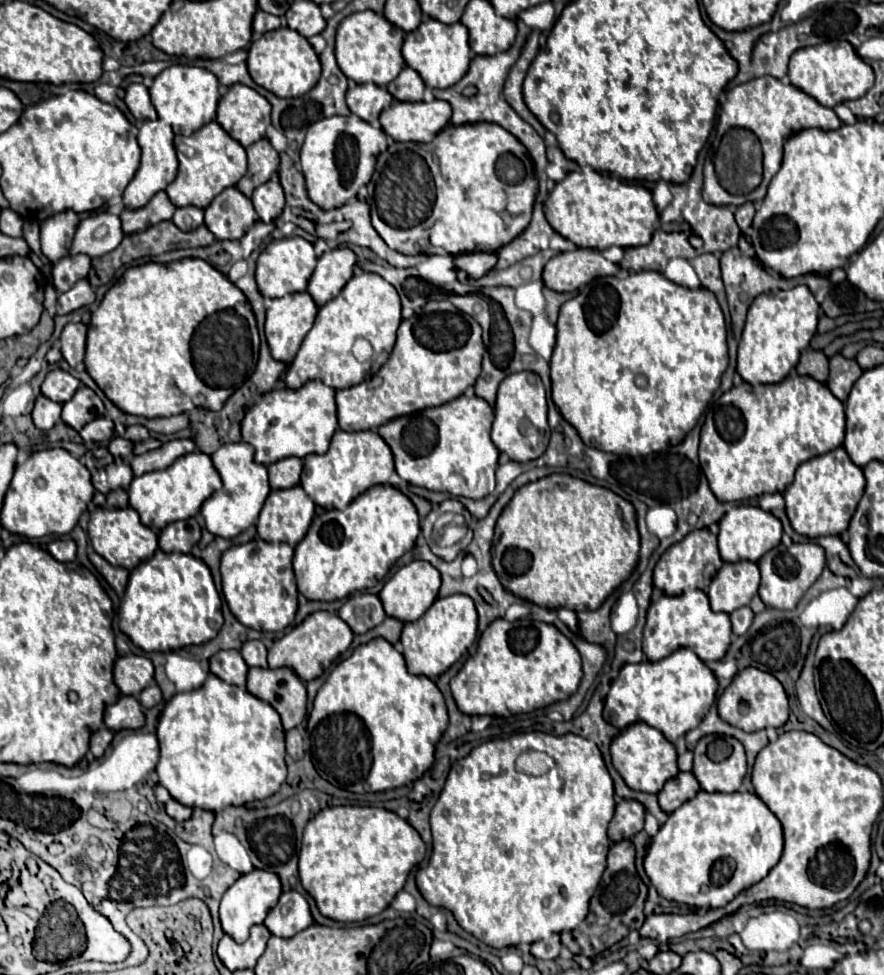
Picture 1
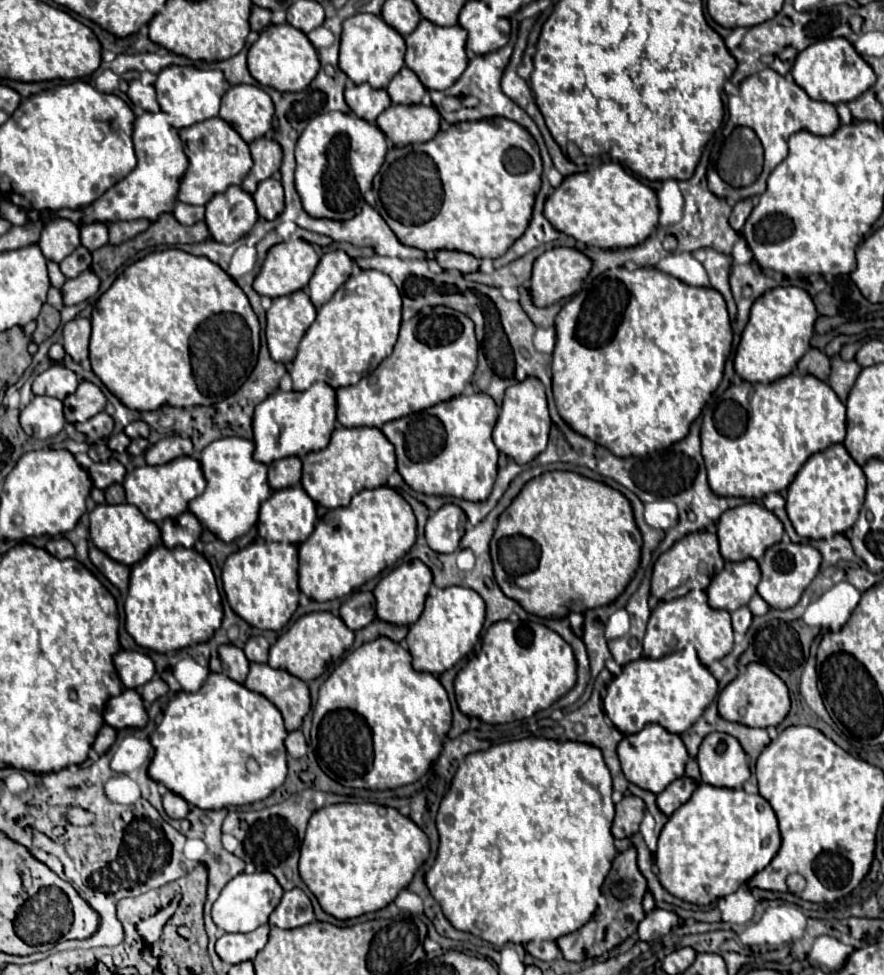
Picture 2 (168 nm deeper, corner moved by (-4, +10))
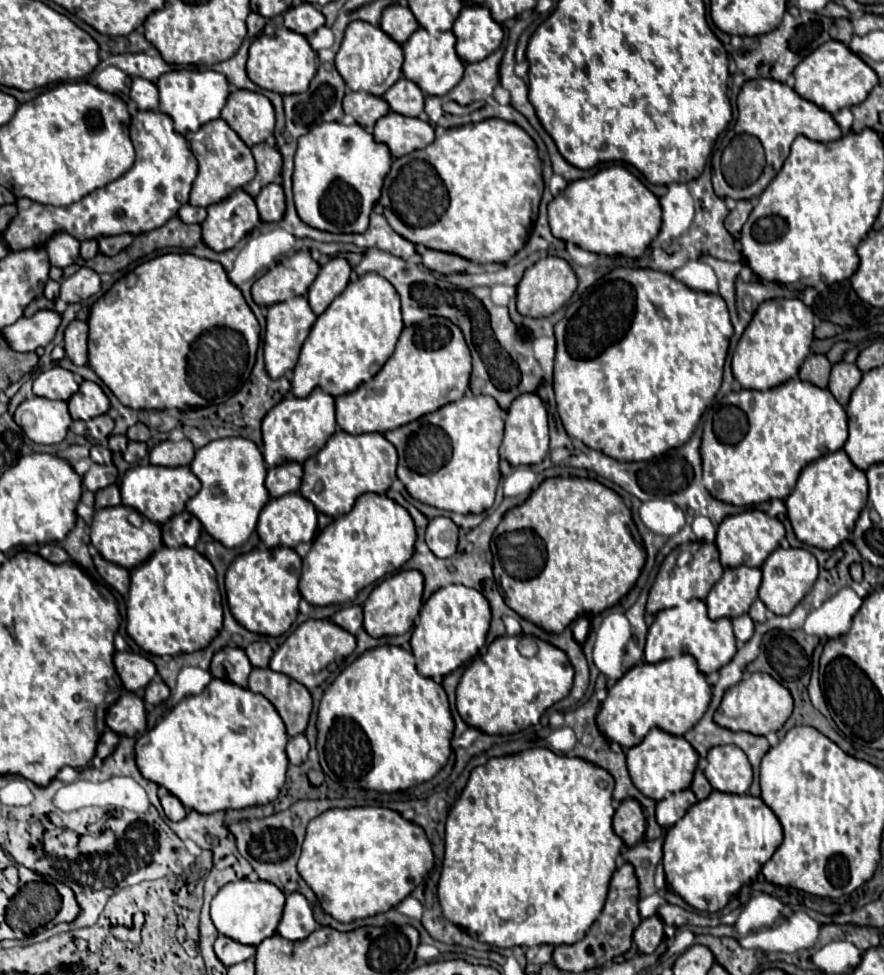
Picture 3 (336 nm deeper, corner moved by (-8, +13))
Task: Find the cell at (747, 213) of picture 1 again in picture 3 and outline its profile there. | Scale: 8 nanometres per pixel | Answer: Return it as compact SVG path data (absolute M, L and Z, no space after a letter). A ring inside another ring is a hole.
M739 200L739 202L737 202L737 208L729 212L729 216L727 216L727 220L725 220L725 228L733 234L735 240L739 238L739 232L741 232L741 228L743 228L743 224L747 222L751 210L753 210L753 204L751 204L749 200Z

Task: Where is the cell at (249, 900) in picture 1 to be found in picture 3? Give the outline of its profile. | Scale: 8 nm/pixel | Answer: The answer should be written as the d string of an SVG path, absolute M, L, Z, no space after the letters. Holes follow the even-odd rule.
M243 878L237 882L229 882L217 892L217 896L211 902L211 920L219 930L219 934L229 936L241 944L257 946L261 940L275 934L283 906L285 906L285 894L277 886L271 886L271 882L263 880L251 882L249 878Z

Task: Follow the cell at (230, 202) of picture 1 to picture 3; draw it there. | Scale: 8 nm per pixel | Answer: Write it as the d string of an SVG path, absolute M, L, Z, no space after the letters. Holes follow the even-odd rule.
M235 190L225 200L207 208L207 218L201 224L203 240L215 252L233 248L247 232L261 224L255 200L245 190Z

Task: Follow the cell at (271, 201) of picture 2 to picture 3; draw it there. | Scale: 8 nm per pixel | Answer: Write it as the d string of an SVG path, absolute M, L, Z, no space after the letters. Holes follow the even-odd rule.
M267 184L255 198L263 222L279 222L285 212L285 194L281 184Z

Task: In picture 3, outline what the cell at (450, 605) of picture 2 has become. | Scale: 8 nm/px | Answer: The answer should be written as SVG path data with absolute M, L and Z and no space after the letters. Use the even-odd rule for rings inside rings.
M451 584L437 590L421 608L419 622L413 628L411 648L417 658L417 670L429 678L441 678L479 654L485 645L491 610L487 598L475 588Z

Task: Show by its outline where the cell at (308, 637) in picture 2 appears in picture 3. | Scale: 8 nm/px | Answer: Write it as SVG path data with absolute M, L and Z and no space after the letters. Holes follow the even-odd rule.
M305 620L303 624L299 624L295 628L295 632L289 634L289 638L277 648L277 652L271 658L269 668L281 674L291 676L293 680L301 682L303 686L307 686L309 690L319 686L319 678L317 674L329 666L335 658L337 664L341 660L345 660L351 652L355 650L355 636L349 634L347 630L343 630L341 626L335 626L335 622L331 620Z

